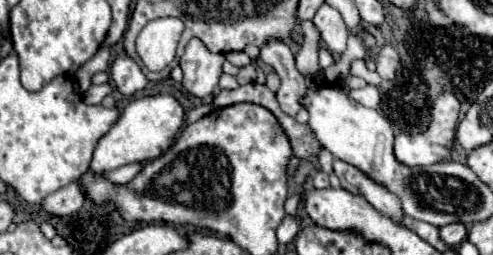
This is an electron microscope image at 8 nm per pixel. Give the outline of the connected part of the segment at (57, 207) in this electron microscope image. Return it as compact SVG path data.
M78 181L66 185L64 189L58 189L56 193L50 193L38 207L42 213L56 215L56 217L70 217L80 211L82 203L86 201L84 191L80 189Z

